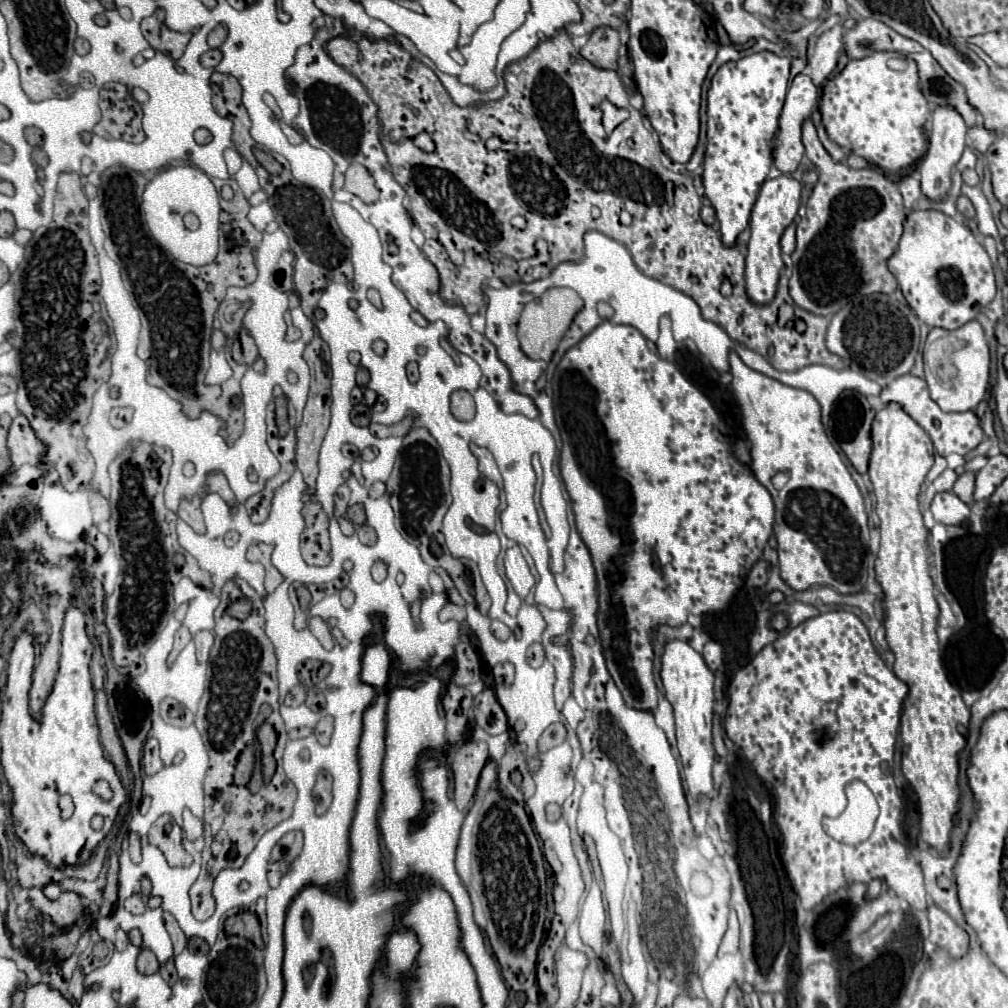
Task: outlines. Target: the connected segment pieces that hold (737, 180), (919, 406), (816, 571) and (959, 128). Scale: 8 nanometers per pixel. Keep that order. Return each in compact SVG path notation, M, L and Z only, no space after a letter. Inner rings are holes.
M763 51L721 65L711 81L703 185L705 195L717 213L725 247L733 247L737 237L747 229L751 207L771 169L771 139L777 131L789 77L791 59Z
M903 375L899 379L889 381L881 391L881 401L883 401L883 405L899 403L903 407L903 411L907 415L911 415L927 431L927 435L931 437L931 441L933 441L933 445L941 457L947 457L951 453L967 455L983 439L979 419L975 417L973 411L967 411L967 413L945 413L945 411L941 411L939 405L929 397L927 383L915 375Z
M735 351L729 355L731 375L733 375L733 391L741 405L742 424L747 440L750 441L751 469L759 483L767 487L775 503L775 537L777 537L777 553L781 579L795 591L805 591L813 585L831 587L841 595L855 595L865 589L867 583L867 555L869 555L869 527L863 495L841 461L839 453L831 445L821 425L821 409L817 399L803 391L793 389L777 379L771 379L759 371L749 369ZM775 473L787 473L789 481L783 489L775 489L773 477Z
M937 107L935 109L933 129L931 129L931 137L929 137L929 149L927 149L925 157L919 163L921 191L931 201L941 201L949 193L951 171L957 165L957 161L961 159L963 149L965 149L965 133L967 133L967 125L965 125L963 117L957 111L953 111L951 107Z

